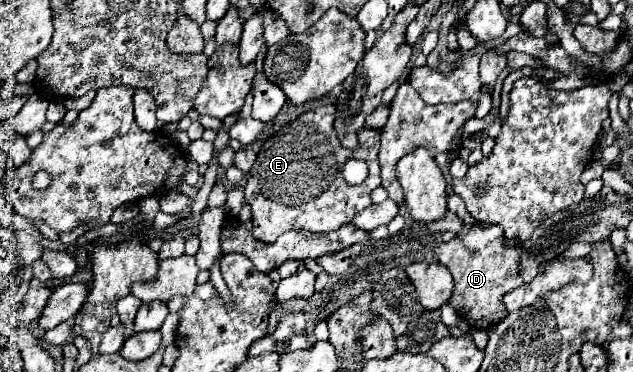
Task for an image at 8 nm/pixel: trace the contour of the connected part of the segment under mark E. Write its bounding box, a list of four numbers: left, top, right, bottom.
[245,103,381,243]

